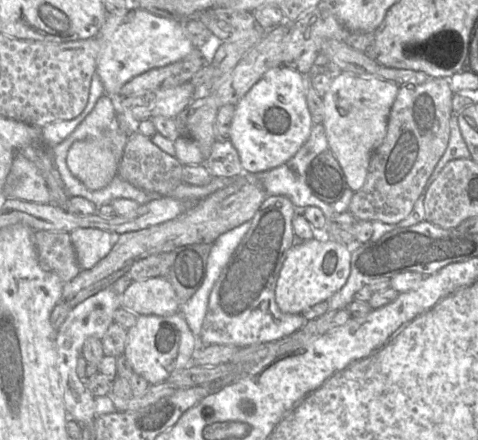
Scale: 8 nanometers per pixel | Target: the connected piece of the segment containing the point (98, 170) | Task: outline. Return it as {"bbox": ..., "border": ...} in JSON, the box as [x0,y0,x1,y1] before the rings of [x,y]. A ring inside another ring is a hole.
{"bbox":[68,131,119,189],"border":[[[113,131],[74,142],[68,150],[68,169],[88,189],[105,187],[118,175],[119,160],[113,152]]]}

